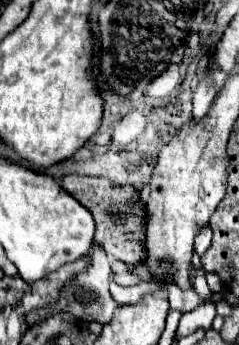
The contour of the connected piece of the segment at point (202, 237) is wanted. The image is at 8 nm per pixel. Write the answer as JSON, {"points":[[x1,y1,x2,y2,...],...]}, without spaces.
{"points":[[202,226,196,234,196,244,194,244,198,256,202,256,210,248,210,240,212,240,212,230,208,226]]}

